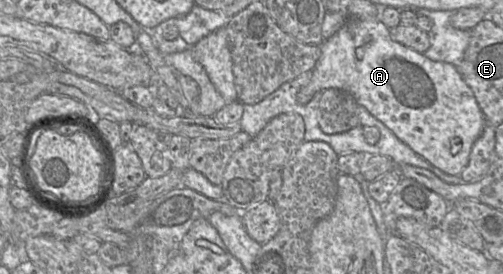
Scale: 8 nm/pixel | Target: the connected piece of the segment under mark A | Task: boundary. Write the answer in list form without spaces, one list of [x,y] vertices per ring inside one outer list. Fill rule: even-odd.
[[[347,20],[346,23],[330,38],[324,40],[320,45],[320,56],[311,71],[310,82],[303,86],[297,94],[299,104],[307,104],[320,90],[338,89],[351,94],[356,102],[365,107],[370,114],[389,128],[402,142],[408,145],[415,153],[424,158],[434,167],[449,175],[460,175],[469,162],[473,143],[480,136],[486,119],[476,101],[473,91],[466,84],[457,67],[449,63],[436,62],[427,58],[423,53],[414,51],[396,41],[391,37],[391,32],[380,20]]]

